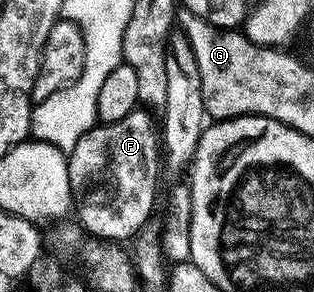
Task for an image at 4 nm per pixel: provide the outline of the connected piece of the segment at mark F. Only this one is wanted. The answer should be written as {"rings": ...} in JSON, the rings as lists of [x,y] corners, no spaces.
{"rings":[[[136,108],[116,122],[96,124],[69,152],[67,163],[74,201],[77,203],[78,221],[88,235],[99,240],[110,240],[123,244],[134,239],[142,226],[152,221],[151,213],[155,210],[155,193],[159,190],[159,170],[161,174],[161,130],[143,108]]]}

